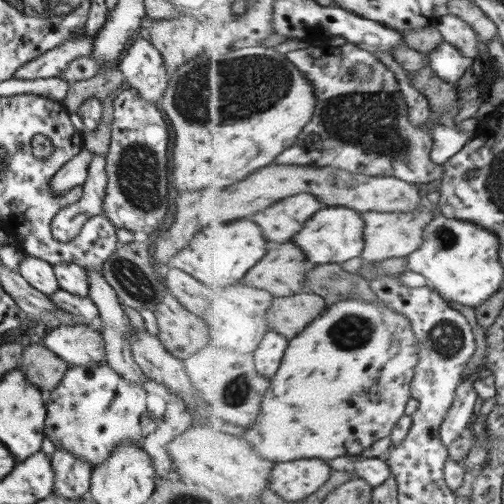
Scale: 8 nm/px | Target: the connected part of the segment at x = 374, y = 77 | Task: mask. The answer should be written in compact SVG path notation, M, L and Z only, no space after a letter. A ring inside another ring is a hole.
M346 42L333 46L312 47L289 51L286 54L296 66L303 70L313 82L317 94L316 114L311 123L301 131L300 138L289 149L282 152L275 164L299 164L309 167L335 167L349 170L358 175L397 177L413 184L429 184L434 180L442 180L445 176L445 166L435 164L431 151L435 146L435 138L431 136L431 122L423 128L415 126L409 120L409 108L399 81L392 72L371 52L359 46ZM357 63L371 65L371 78L367 82L357 80L353 75L353 67Z

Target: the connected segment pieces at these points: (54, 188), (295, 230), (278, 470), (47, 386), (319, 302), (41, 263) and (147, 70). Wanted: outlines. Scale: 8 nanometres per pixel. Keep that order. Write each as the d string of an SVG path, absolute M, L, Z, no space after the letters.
M85 148L72 156L65 164L61 165L55 174L49 179L49 190L55 194L65 194L73 186L79 186L85 182L87 165L91 161L92 153Z
M302 192L276 202L273 208L266 208L253 216L253 220L261 224L265 238L273 242L287 242L295 234L299 234L305 222L325 206L327 204L321 202L317 195Z
M299 459L273 467L270 488L289 503L315 495L332 478L332 465L321 459Z
M31 343L24 347L21 356L21 366L18 370L31 384L37 386L37 390L46 395L63 377L69 364L60 360L53 352L47 350L39 343Z
M306 290L299 295L277 298L267 314L269 326L271 330L292 339L303 332L326 308L323 297Z
M24 254L17 268L19 269L18 274L38 292L49 296L59 290L52 272L52 265L45 263L45 260Z
M131 38L117 59L116 67L122 72L123 80L143 99L152 103L161 100L168 75L159 51L148 40Z

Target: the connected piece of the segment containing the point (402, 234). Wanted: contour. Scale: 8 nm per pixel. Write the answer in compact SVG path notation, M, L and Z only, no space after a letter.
M423 200L423 207L415 213L390 213L367 211L363 213L364 252L361 259L365 262L383 262L391 258L407 258L413 255L424 244L424 230L433 222L433 212L430 201Z

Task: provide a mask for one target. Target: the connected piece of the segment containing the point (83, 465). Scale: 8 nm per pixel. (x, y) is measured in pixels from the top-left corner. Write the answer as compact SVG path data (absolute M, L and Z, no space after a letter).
M59 446L51 456L51 470L55 480L51 493L67 500L83 500L88 497L90 468L85 458L75 458L73 454L69 454L69 450L63 450Z

